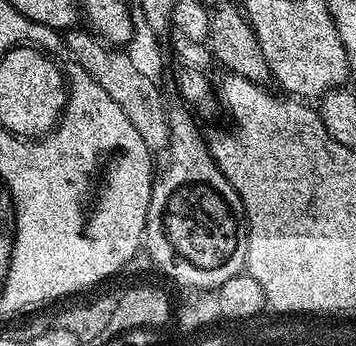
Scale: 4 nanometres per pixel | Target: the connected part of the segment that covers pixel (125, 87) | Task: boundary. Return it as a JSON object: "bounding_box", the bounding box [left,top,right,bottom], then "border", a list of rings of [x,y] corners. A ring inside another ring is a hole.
{"bounding_box":[64,28,170,154],"border":[[[73,28],[65,33],[64,44],[65,51],[75,65],[82,67],[82,69],[92,78],[94,81],[102,86],[110,98],[114,100],[122,112],[126,113],[126,116],[130,119],[130,124],[134,126],[138,131],[138,136],[142,137],[143,143],[146,144],[149,151],[153,154],[163,153],[167,151],[170,140],[170,123],[168,120],[168,110],[166,105],[164,106],[164,100],[160,92],[159,83],[149,80],[143,73],[140,73],[131,63],[127,51],[110,47],[106,45],[99,37],[92,34],[87,29],[80,30],[81,28]]]}

